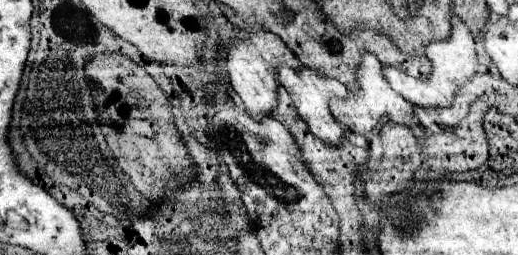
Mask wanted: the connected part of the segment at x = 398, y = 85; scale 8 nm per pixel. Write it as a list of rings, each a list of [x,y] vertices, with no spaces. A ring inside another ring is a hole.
[[[453,17],[451,37],[447,41],[427,45],[425,55],[433,65],[433,73],[427,81],[417,81],[415,77],[409,77],[409,75],[405,75],[393,67],[387,67],[387,65],[383,67],[383,75],[387,77],[391,87],[397,93],[401,93],[413,105],[419,105],[419,107],[451,107],[457,91],[479,71],[479,61],[477,61],[477,53],[475,53],[475,39],[473,39],[471,31],[467,29],[467,25],[459,17]]]

